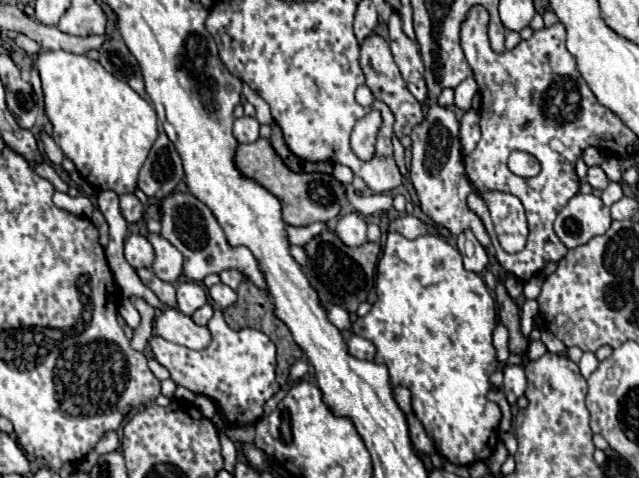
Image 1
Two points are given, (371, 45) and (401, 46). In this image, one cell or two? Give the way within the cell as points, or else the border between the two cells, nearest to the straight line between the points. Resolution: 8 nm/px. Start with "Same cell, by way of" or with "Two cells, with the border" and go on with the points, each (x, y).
Two cells, with the border (389, 42), (394, 62), (398, 65), (408, 90), (410, 90), (418, 102), (424, 104)

